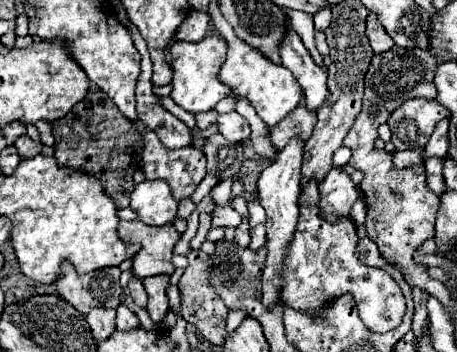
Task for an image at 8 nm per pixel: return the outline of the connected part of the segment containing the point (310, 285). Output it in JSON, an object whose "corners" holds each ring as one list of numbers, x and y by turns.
{"corners":[[317,181,305,185,301,193,301,215,295,229,295,241,291,241,291,249,287,249,287,269,283,271,285,289,281,299,287,307,299,309,309,315,323,315,323,309,331,305,343,293,351,293,355,303,359,305,361,321,377,333,391,331,399,325,405,313,405,299,399,285,391,279,389,273,381,269,365,267,357,255,355,247,359,243,355,225,351,219,337,221,335,225,323,221,319,217,319,191]]}

